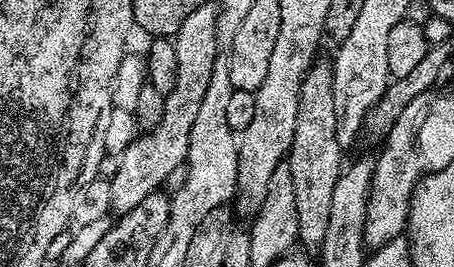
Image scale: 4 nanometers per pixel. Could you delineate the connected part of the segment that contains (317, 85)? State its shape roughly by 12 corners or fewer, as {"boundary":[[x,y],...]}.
{"boundary":[[334,68],[300,86],[288,161],[298,242],[321,251],[342,175]]}

